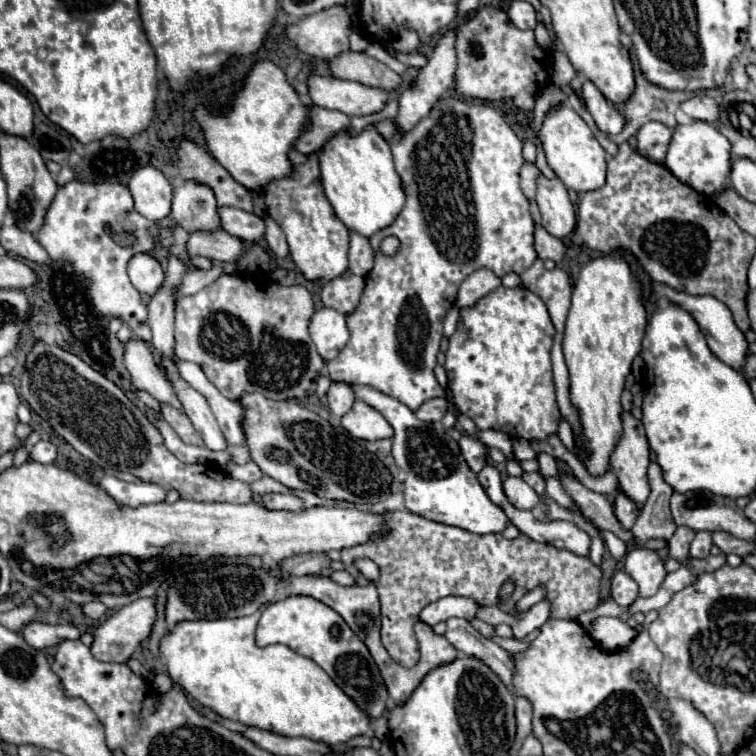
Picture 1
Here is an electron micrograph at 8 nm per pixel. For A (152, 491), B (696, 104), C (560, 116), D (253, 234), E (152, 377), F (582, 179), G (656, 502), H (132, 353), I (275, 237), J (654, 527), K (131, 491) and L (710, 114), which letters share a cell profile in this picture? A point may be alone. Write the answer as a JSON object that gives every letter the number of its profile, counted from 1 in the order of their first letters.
{"A":1,"B":2,"C":3,"D":4,"E":5,"F":3,"G":6,"H":5,"I":7,"J":6,"K":1,"L":2}

